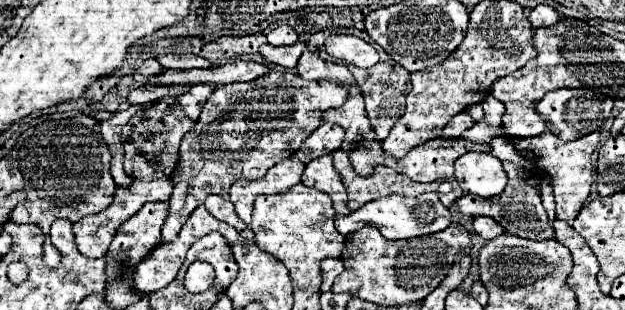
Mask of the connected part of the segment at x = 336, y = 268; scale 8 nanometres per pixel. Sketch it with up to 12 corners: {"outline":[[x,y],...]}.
{"outline":[[324,259],[322,287],[330,291],[332,281],[342,273],[342,259]]}

